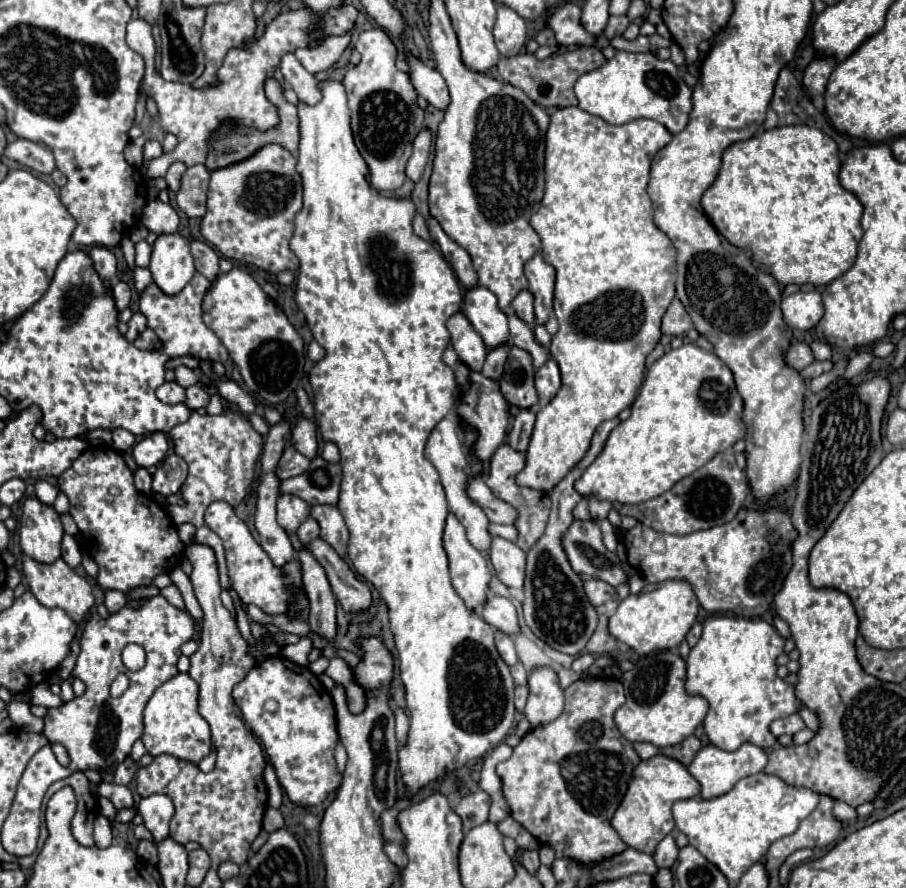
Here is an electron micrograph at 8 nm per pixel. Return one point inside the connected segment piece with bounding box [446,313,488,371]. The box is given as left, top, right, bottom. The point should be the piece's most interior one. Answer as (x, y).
(467, 343)

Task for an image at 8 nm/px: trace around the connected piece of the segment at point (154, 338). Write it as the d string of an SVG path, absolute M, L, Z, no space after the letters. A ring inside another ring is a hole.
M146 329L146 331L134 341L134 345L136 345L138 349L142 349L142 351L156 351L156 349L162 347L158 335L156 335L152 329Z

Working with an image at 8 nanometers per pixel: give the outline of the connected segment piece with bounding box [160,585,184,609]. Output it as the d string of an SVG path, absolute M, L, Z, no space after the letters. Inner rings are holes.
M176 585L164 587L164 589L160 589L160 593L168 599L168 603L172 603L172 605L178 607L178 609L184 609L184 603L182 603L182 597L180 597L180 591L178 591Z

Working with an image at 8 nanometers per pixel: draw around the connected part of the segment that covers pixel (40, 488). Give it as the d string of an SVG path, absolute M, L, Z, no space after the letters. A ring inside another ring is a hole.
M38 481L36 483L36 497L38 497L40 503L52 505L54 499L56 499L56 495L58 495L58 489L54 485L50 485L48 481Z

